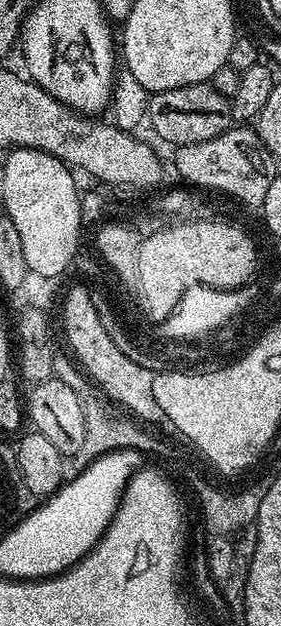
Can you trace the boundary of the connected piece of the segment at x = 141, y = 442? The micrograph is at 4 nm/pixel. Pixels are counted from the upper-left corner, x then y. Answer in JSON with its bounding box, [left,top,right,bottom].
[53,353,150,472]

